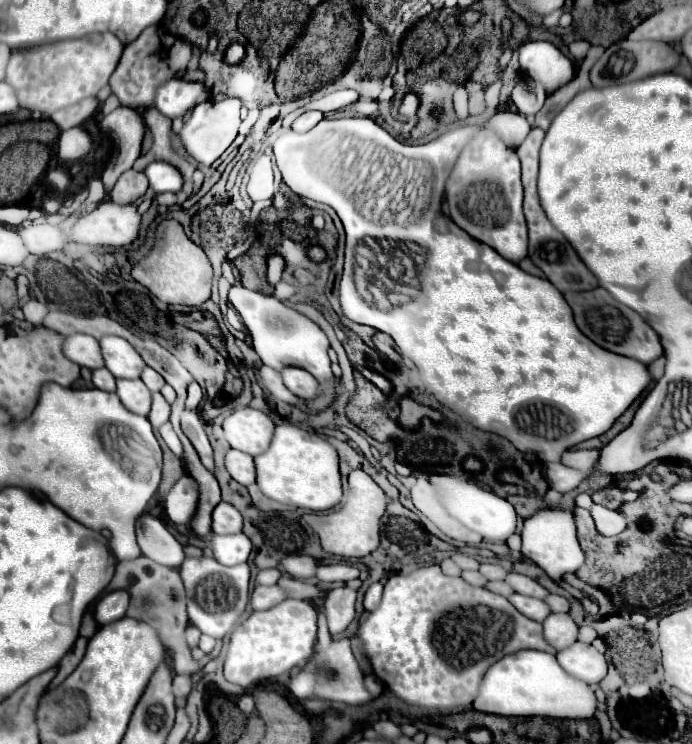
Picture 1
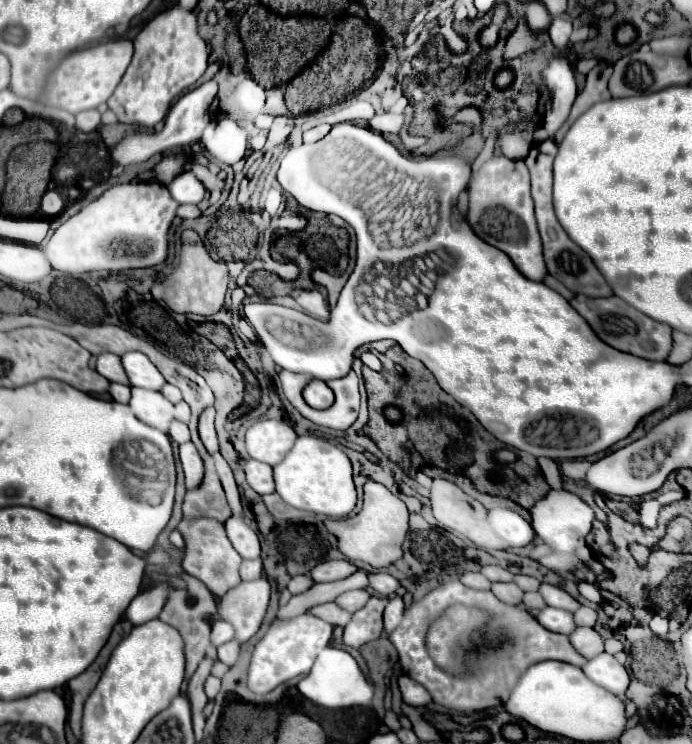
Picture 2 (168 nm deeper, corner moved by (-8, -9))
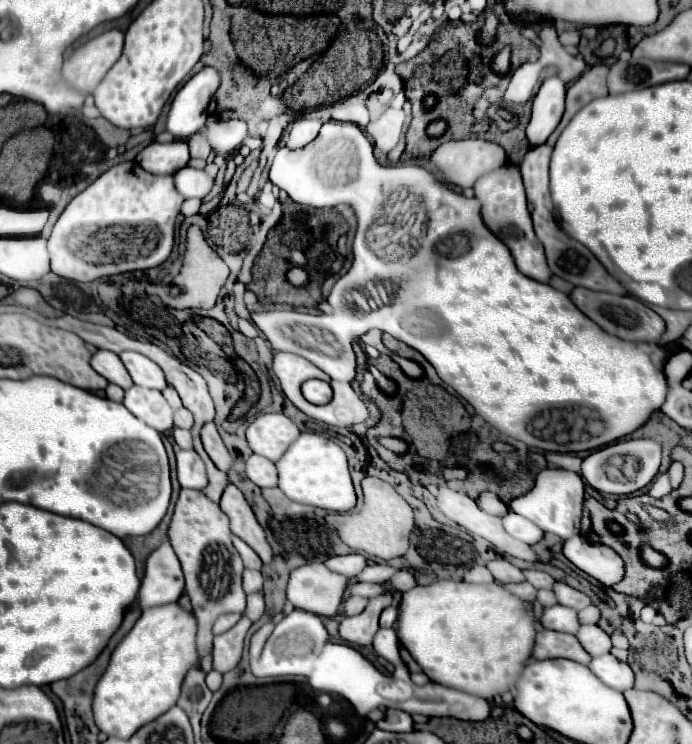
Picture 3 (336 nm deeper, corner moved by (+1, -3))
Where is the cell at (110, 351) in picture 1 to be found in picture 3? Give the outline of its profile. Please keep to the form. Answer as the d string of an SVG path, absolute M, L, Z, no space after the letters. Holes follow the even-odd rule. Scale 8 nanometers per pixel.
M123 351L123 353L119 353L119 359L123 361L123 365L129 371L135 385L159 389L159 391L167 385L161 367L157 363L153 363L151 359L147 359L145 355L141 355L137 351Z

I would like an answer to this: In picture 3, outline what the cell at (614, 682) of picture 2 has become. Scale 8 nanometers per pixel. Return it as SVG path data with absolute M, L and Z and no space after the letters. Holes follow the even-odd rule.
M611 653L593 657L591 663L587 665L605 685L617 689L617 691L625 691L633 687L633 671L627 663L615 659Z

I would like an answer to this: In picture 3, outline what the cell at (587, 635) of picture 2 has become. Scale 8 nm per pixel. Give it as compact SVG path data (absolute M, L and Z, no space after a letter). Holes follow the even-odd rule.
M581 625L575 637L591 657L611 651L611 639L599 625Z

